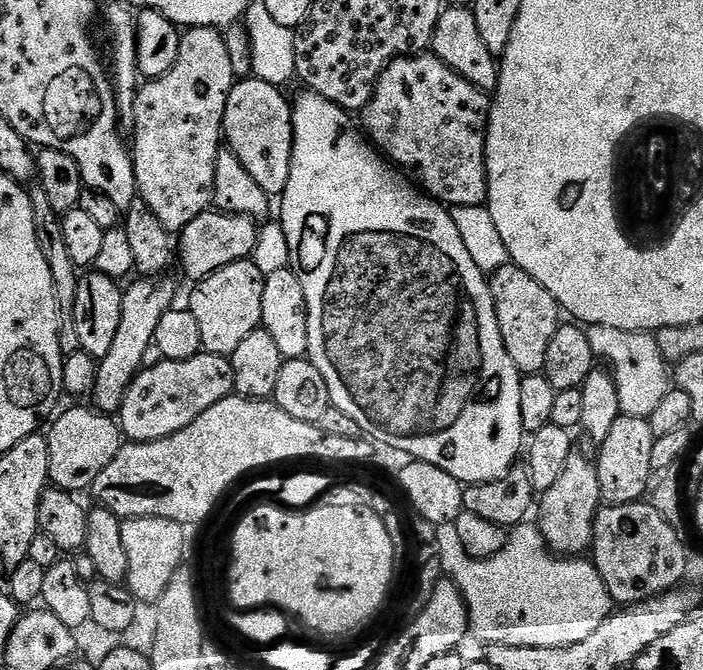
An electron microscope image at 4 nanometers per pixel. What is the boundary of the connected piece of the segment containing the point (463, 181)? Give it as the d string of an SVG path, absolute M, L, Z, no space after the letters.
M400 56L376 79L374 94L362 110L362 128L367 139L433 200L452 208L481 206L488 198L484 135L489 107L489 93L466 82L438 57Z

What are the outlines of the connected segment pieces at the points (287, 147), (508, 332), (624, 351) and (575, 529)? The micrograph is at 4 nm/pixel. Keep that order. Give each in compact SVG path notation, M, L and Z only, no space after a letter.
M255 78L237 79L230 90L230 98L226 98L226 114L224 115L223 139L227 151L233 152L238 162L246 168L250 178L266 190L269 197L276 198L286 190L286 182L290 178L290 162L292 161L292 104L283 96L281 89L270 82L262 82Z
M511 262L491 273L490 287L498 330L502 330L502 342L506 346L506 354L510 354L510 362L514 362L514 366L524 376L543 373L546 349L550 347L550 342L562 323L560 303L553 298L550 290L546 290L546 286L534 282L526 270Z
M593 324L587 329L590 346L597 361L608 360L614 382L618 386L618 402L623 415L647 418L654 414L658 402L670 391L670 365L658 350L655 335L650 332L614 330L610 326Z
M573 450L570 458L566 458L562 475L555 480L554 486L550 486L550 490L542 493L538 500L538 512L540 508L538 527L549 550L565 558L576 558L587 553L592 547L596 513L601 507L596 465L589 457L587 460L580 450Z

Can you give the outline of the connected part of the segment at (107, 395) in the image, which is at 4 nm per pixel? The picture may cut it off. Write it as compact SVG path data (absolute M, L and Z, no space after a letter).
M136 278L127 285L129 288L123 289L122 322L118 326L118 335L114 337L114 346L110 346L110 354L99 361L98 378L90 397L96 411L105 414L119 413L126 390L144 368L142 358L145 356L145 349L155 341L162 314L177 303L175 282L164 279Z

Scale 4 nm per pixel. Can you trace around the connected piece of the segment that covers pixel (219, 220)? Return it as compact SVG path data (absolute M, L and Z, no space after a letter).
M219 210L203 212L179 233L178 268L180 264L181 270L192 282L205 280L210 274L222 270L222 266L249 259L256 248L257 235L257 223L251 217L235 216Z

